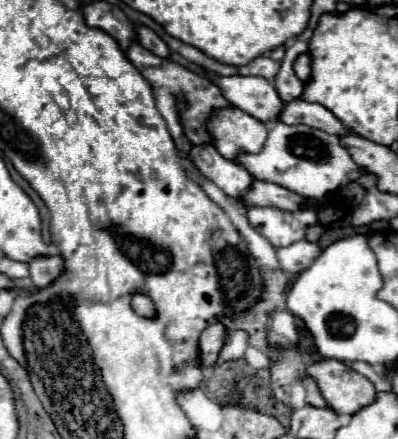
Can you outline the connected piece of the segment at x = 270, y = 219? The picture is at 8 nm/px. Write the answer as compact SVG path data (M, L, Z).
M250 207L246 219L250 227L266 237L274 247L286 247L304 239L304 227L318 223L318 215L310 209L282 211L276 207Z

